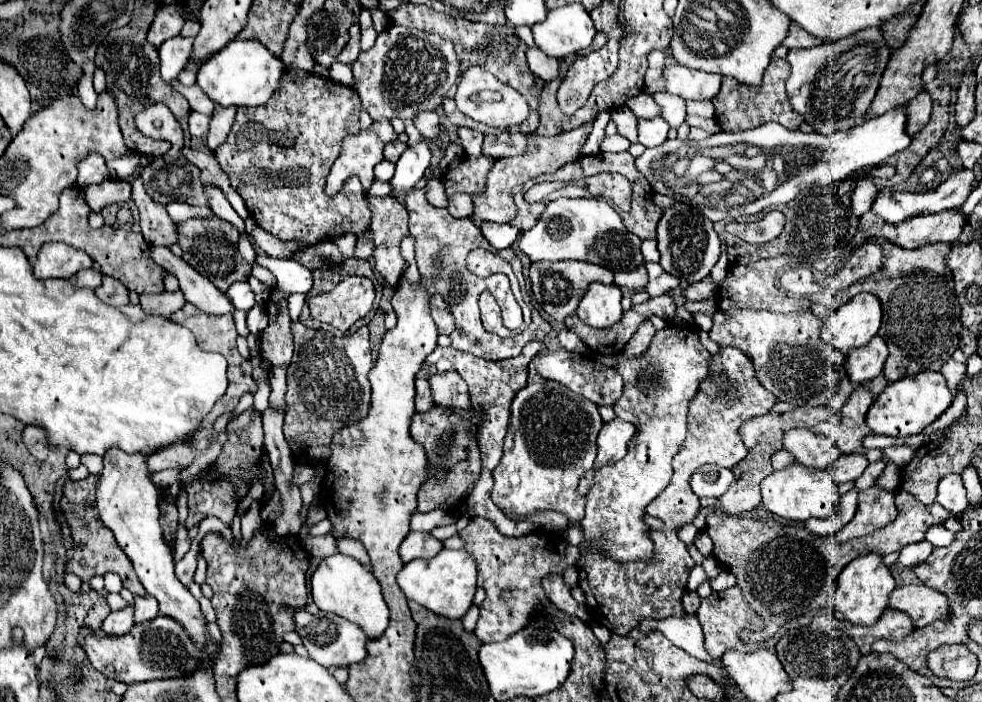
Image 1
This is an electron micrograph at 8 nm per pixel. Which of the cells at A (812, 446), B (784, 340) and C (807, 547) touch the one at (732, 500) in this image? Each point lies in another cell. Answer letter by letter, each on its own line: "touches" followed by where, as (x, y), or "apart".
A: touches (791, 429)
B: touches (808, 405)
C: touches (727, 514)

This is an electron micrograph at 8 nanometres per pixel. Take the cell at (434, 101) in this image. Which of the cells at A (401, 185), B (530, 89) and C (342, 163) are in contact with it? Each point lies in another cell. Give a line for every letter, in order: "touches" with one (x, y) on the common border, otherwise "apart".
A: touches (417, 143)
B: touches (437, 34)
C: touches (381, 119)

